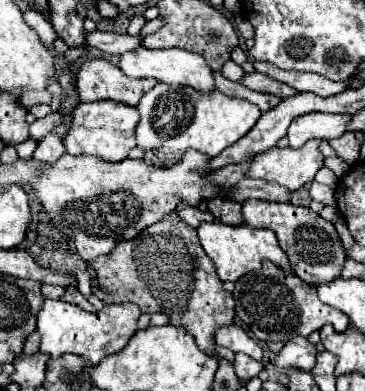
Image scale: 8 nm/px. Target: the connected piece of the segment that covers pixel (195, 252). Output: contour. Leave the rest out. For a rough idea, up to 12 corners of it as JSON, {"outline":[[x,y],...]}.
{"outline":[[175,212],[89,262],[93,294],[165,312],[217,356],[235,300]]}

